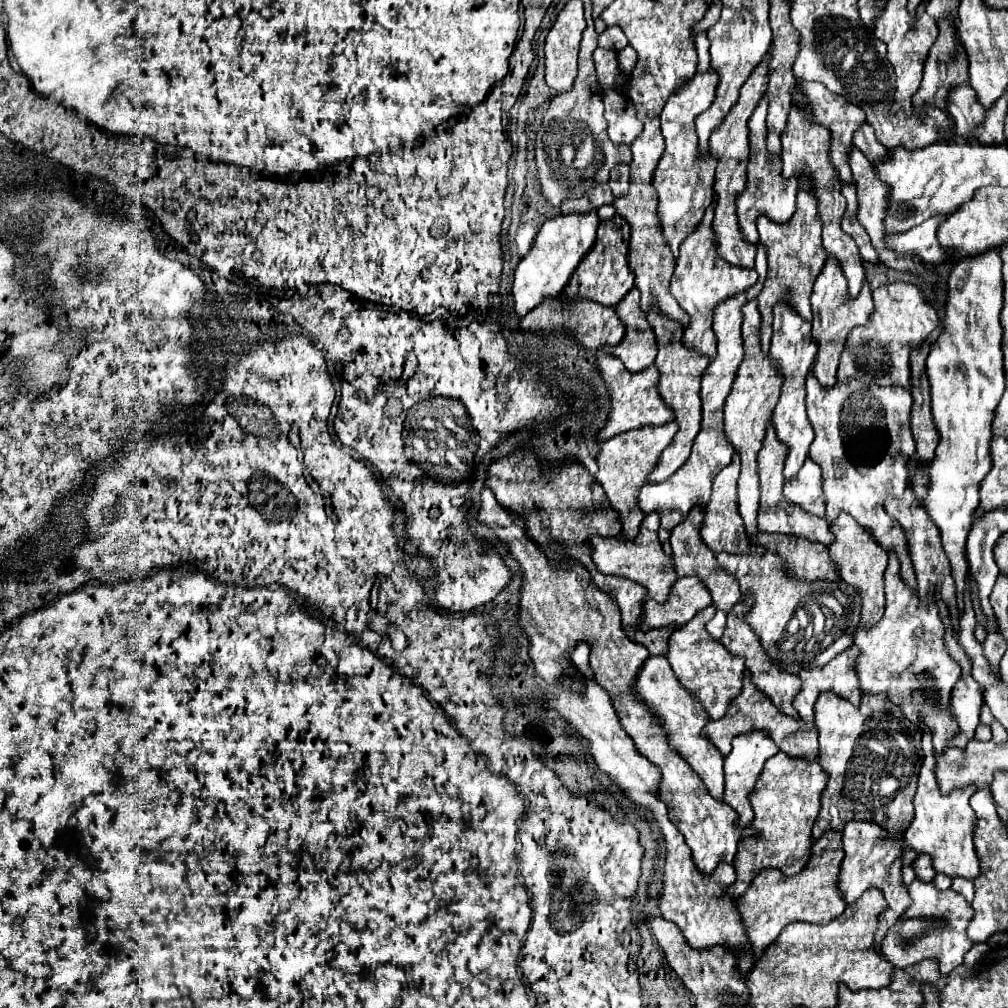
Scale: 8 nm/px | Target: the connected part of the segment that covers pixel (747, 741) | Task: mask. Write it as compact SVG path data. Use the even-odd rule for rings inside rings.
M750 732L744 736L736 736L732 740L732 752L724 758L724 774L726 774L726 784L724 784L724 802L730 804L732 808L736 808L736 812L740 814L738 826L748 826L754 818L752 806L748 802L748 792L754 788L764 762L774 756L778 752L778 746L766 736L766 732Z

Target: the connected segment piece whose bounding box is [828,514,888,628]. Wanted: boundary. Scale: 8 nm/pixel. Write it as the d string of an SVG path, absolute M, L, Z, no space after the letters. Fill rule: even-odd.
M840 514L838 520L830 526L836 540L830 546L830 558L838 564L838 576L852 584L860 598L862 598L862 616L860 626L874 626L882 614L884 614L884 570L888 566L888 552L870 536L868 530L864 530L852 516Z

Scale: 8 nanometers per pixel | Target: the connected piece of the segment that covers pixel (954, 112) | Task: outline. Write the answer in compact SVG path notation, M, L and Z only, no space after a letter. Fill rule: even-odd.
M956 86L948 94L948 112L956 122L956 136L972 140L972 130L984 124L986 110L976 100L976 92L972 86Z

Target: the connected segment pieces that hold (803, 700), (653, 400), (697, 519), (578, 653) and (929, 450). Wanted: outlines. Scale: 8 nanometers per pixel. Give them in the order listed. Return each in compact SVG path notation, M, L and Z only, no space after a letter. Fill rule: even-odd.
M848 648L834 656L826 666L802 670L802 690L794 700L794 708L798 710L804 722L812 722L812 712L818 696L822 692L832 692L854 706L860 704L860 686L854 672L854 658L858 656L856 648Z
M602 350L596 352L596 360L594 360L594 366L598 368L604 384L606 384L606 390L610 394L610 414L608 414L608 420L604 424L604 428L598 430L598 434L594 436L596 442L604 442L616 434L622 434L622 432L628 432L632 428L642 428L642 426L660 426L660 424L666 424L666 422L672 422L674 420L674 414L672 410L662 402L658 390L656 390L656 384L658 384L658 370L656 366L648 366L646 370L642 372L628 372L624 368L624 364L612 356L612 354L606 354Z
M696 508L696 510L692 510L692 514L688 514L688 518L684 522L680 522L680 526L676 526L672 530L672 534L670 534L670 546L672 546L672 552L674 552L672 558L674 558L674 566L676 566L676 576L698 576L704 582L704 586L708 588L712 602L716 606L716 614L706 624L706 630L712 638L722 638L728 608L734 606L740 600L740 586L738 586L734 576L730 576L726 570L722 570L716 564L716 556L712 556L712 552L704 548L704 542L700 538L702 518L704 518L704 512L700 508Z
M580 642L578 646L576 646L576 650L572 652L572 662L578 666L578 670L582 670L582 674L586 674L586 676L594 676L592 674L592 668L590 668L590 646L586 644L586 642Z
M926 340L920 350L912 352L912 434L916 442L916 456L922 462L930 462L936 454L936 446L940 444L940 434L936 434L936 426L932 422L930 410L930 386L926 376L926 356L928 356L930 342Z

